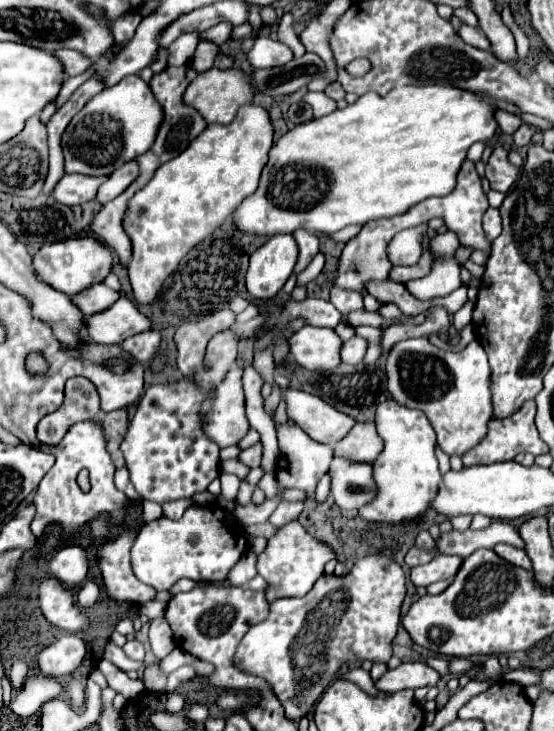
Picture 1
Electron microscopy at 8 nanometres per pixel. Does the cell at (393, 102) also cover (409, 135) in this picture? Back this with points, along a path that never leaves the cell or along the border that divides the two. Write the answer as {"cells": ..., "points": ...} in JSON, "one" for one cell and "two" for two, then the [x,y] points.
{"cells":"one","points":[[415,129]]}

